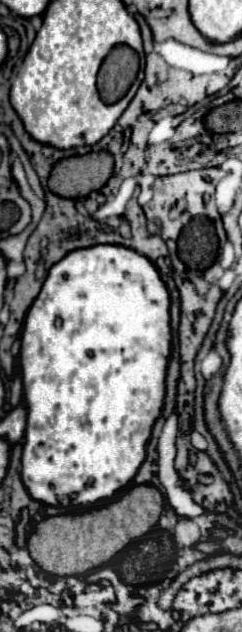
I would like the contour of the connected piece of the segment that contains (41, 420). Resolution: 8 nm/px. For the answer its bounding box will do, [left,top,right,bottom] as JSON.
[21,245,171,505]

